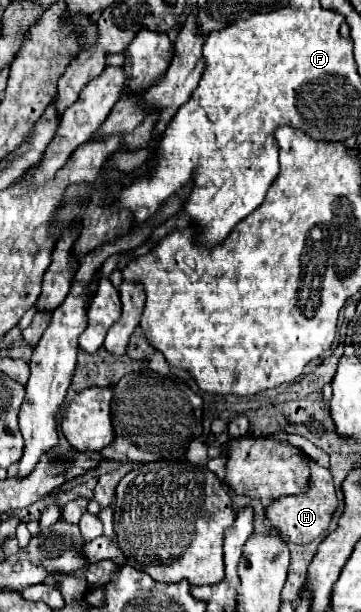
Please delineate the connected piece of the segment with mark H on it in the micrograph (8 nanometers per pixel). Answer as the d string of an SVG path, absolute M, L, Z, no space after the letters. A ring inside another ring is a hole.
M305 454L310 465L310 486L307 493L303 495L293 495L293 497L279 497L275 499L267 509L265 509L265 523L269 523L275 531L279 529L279 533L297 545L307 545L313 539L317 539L321 533L325 533L329 529L331 517L339 505L337 495L335 495L335 487L333 487L333 477L327 469L319 467L315 461Z

